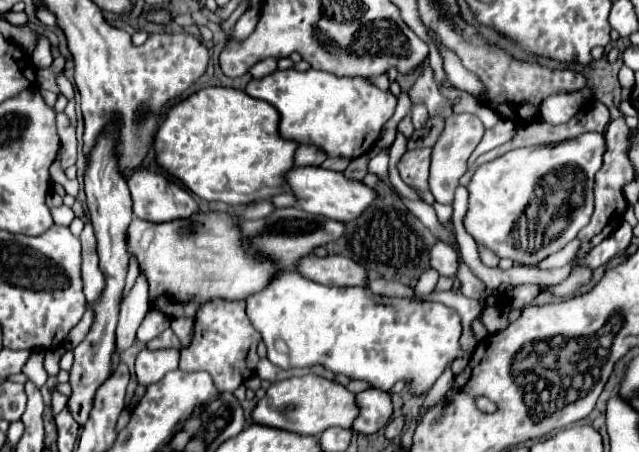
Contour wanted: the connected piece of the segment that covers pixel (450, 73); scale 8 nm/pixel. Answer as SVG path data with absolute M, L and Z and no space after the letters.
M440 48L440 54L442 54L442 60L444 60L444 70L446 70L446 76L448 80L462 92L468 92L472 96L480 96L482 92L482 82L470 74L466 68L462 68L458 56L454 52L448 52L446 48Z

